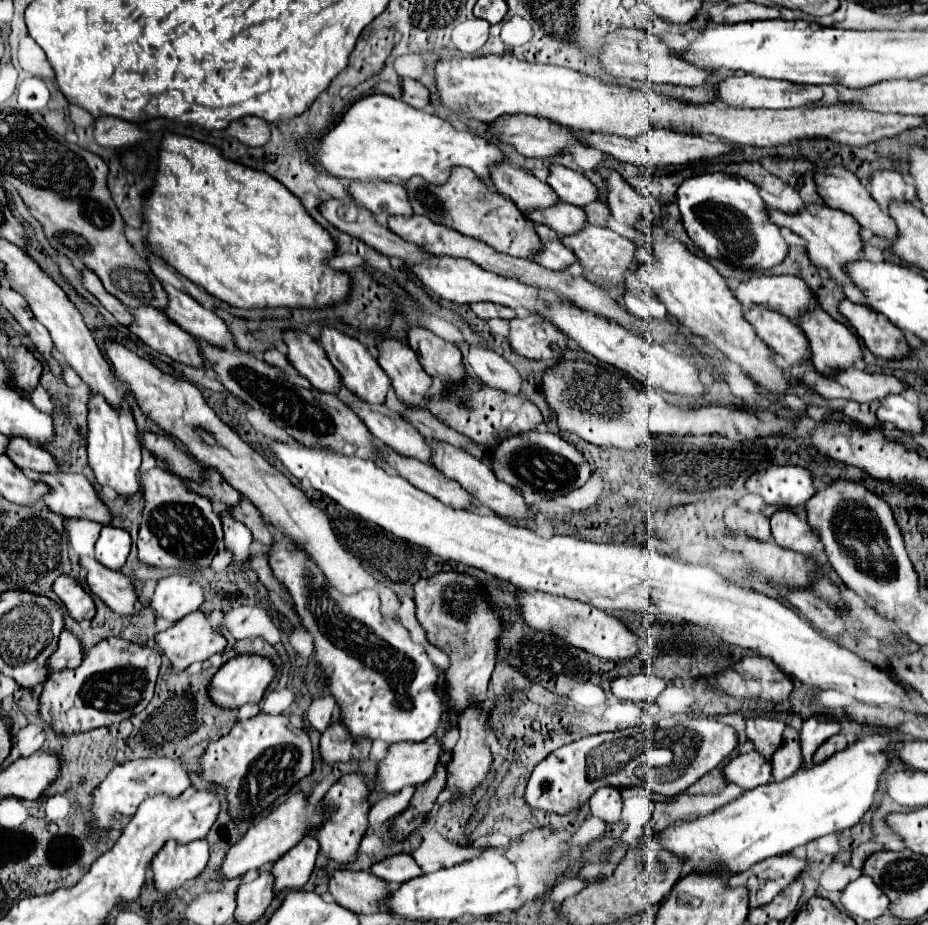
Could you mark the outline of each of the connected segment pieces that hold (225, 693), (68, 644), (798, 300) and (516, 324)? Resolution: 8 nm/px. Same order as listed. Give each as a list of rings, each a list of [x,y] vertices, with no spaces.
[[[239,654],[231,658],[227,664],[219,668],[219,672],[213,676],[209,686],[209,696],[215,704],[223,708],[239,708],[243,704],[257,704],[261,702],[267,686],[273,682],[277,674],[275,664],[269,658],[257,656],[257,654]]]
[[[63,630],[59,636],[57,652],[49,660],[49,664],[51,664],[49,668],[51,668],[51,672],[61,670],[61,668],[77,668],[83,662],[83,658],[85,658],[85,652],[83,652],[81,640],[73,632]]]
[[[751,276],[747,280],[743,280],[741,284],[737,284],[737,288],[733,290],[733,296],[743,304],[743,308],[749,306],[763,306],[775,312],[781,312],[787,318],[797,318],[799,312],[803,312],[805,308],[811,306],[811,290],[809,286],[797,278],[797,276]]]
[[[529,314],[525,318],[513,318],[509,322],[507,340],[519,356],[531,360],[555,358],[567,346],[567,338],[549,322],[541,320],[541,316],[537,314]]]

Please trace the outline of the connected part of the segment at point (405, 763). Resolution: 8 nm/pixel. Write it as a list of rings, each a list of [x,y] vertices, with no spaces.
[[[407,744],[389,746],[385,760],[379,762],[377,782],[387,794],[399,792],[403,786],[421,786],[431,780],[441,756],[441,744]]]

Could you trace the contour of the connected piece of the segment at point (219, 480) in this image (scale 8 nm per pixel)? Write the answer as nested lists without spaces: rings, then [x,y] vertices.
[[[211,468],[209,470],[209,476],[211,480],[205,482],[205,484],[195,484],[195,482],[189,482],[189,488],[193,488],[197,494],[203,494],[207,498],[211,498],[213,502],[223,502],[227,506],[235,506],[239,504],[239,500],[243,500],[243,494],[239,490],[235,490],[231,484],[227,484],[227,480],[223,480],[223,476]]]

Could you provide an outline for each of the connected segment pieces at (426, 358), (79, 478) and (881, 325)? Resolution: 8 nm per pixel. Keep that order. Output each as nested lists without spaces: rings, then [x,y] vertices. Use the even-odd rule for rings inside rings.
[[[411,326],[407,332],[409,346],[415,350],[419,364],[429,376],[437,376],[443,384],[451,384],[465,376],[461,350],[457,344],[447,342],[427,328]]]
[[[45,474],[43,482],[51,486],[45,504],[65,518],[85,518],[99,524],[111,524],[109,508],[99,500],[93,484],[83,474]]]
[[[851,300],[839,302],[839,312],[851,322],[855,332],[863,338],[865,346],[881,358],[903,358],[909,354],[909,344],[901,328],[893,326],[883,314],[855,304]]]

